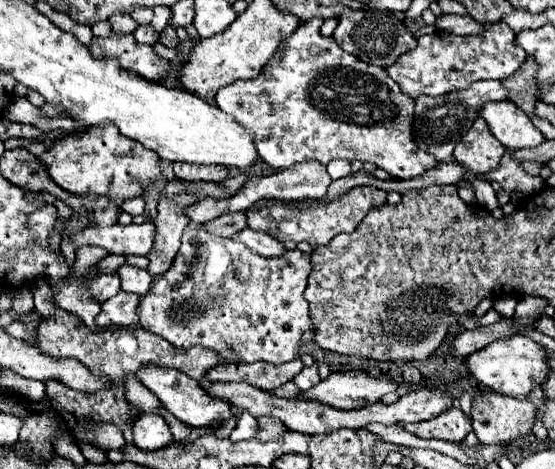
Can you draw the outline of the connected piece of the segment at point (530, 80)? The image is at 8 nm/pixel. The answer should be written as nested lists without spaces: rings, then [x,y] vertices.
[[[529,55],[521,69],[513,77],[509,77],[509,81],[501,81],[505,89],[509,89],[509,99],[517,103],[529,117],[533,117],[533,107],[537,101],[537,67],[537,61]]]

